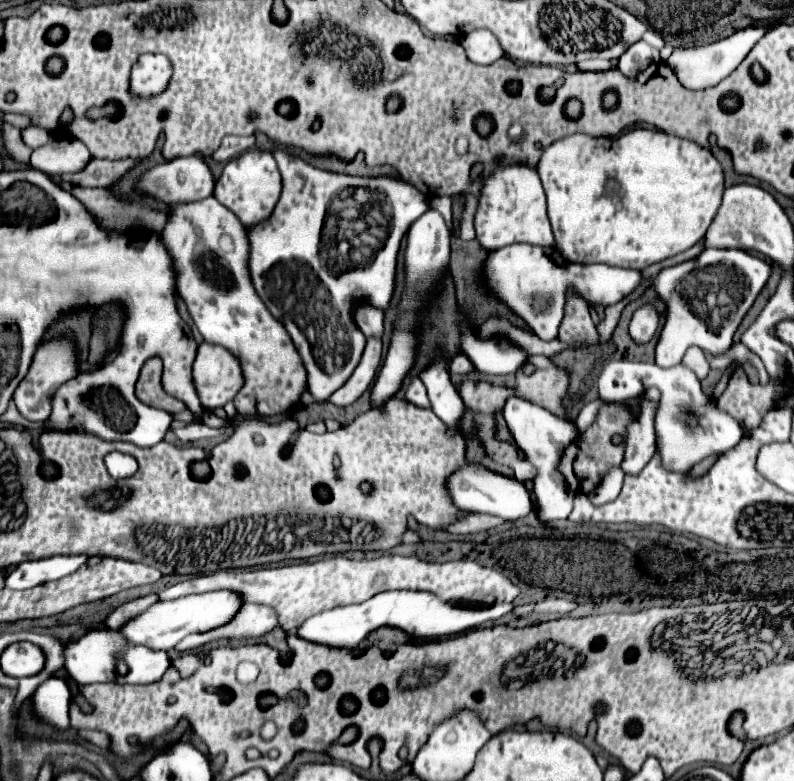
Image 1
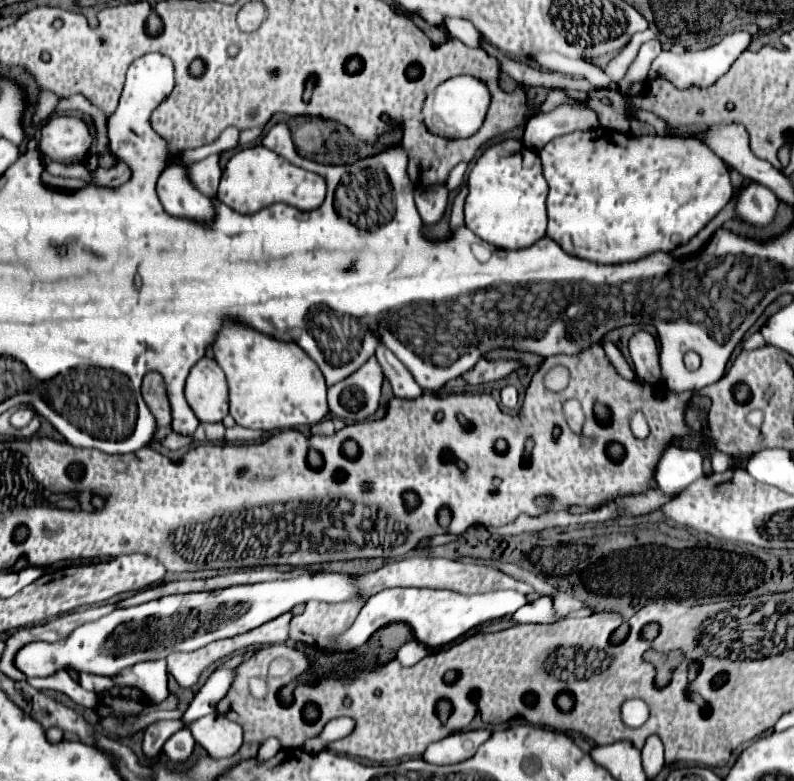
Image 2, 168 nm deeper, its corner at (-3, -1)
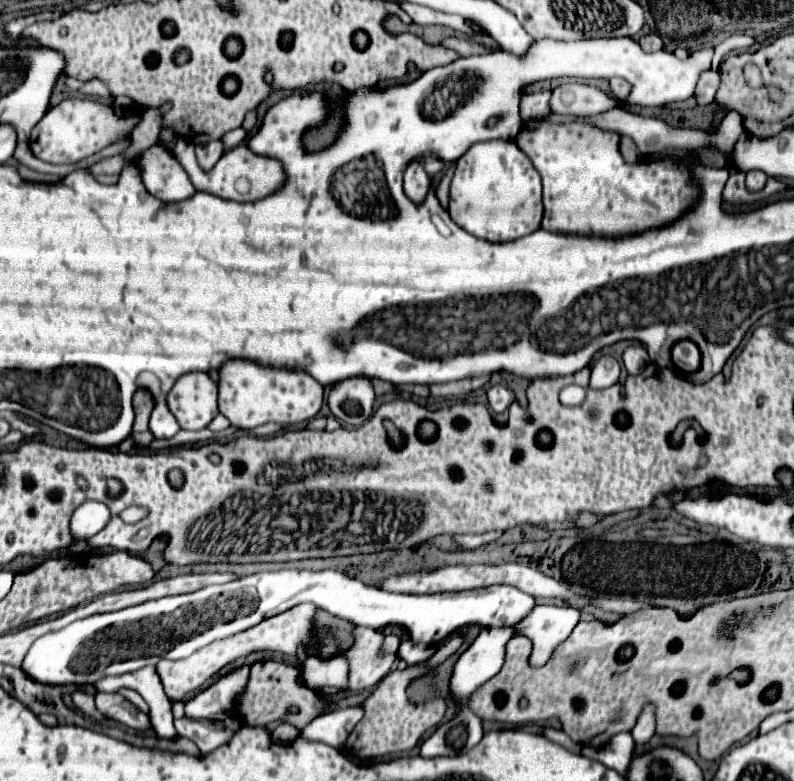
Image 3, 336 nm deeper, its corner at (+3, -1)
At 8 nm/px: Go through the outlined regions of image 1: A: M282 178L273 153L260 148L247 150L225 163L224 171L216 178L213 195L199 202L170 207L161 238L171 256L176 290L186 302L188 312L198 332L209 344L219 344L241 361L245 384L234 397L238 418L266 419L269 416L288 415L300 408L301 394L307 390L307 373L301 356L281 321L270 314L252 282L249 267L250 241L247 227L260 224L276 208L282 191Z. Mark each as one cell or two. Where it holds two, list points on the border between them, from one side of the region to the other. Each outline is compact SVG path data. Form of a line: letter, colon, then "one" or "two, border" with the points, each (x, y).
A: two, border (212, 195), (230, 210), (247, 226)

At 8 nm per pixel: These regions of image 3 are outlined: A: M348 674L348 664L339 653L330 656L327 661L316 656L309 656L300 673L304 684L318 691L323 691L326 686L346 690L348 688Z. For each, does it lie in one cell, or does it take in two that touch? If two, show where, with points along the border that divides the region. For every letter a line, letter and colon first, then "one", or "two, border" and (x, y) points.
A: one

